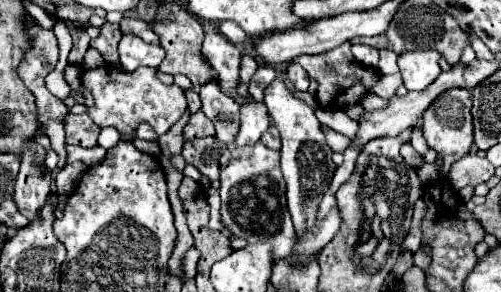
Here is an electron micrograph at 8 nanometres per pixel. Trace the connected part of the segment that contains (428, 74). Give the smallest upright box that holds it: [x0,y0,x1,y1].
[398,50,442,90]

